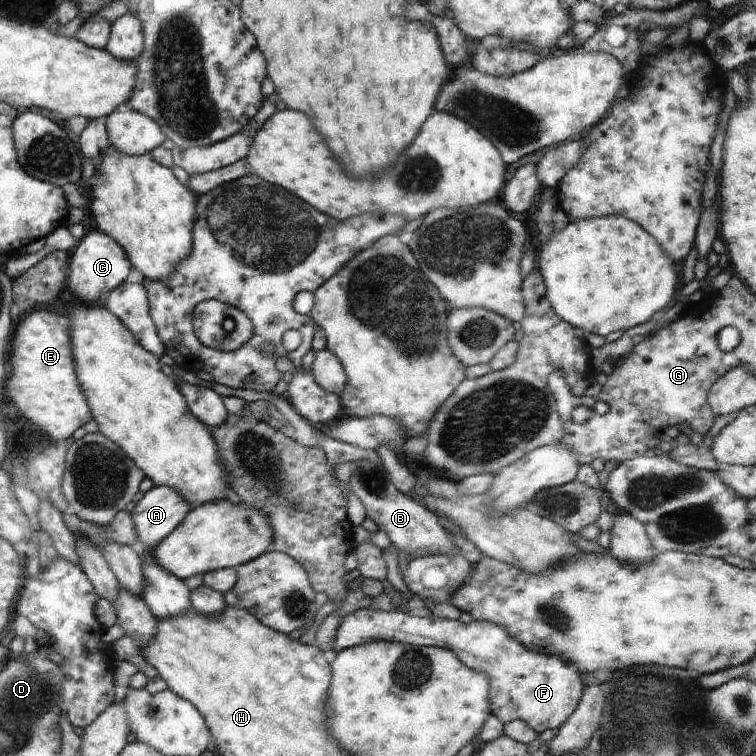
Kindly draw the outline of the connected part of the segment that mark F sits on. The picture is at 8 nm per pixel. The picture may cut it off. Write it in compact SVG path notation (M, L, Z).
M397 608L392 611L358 609L340 619L334 636L332 655L346 648L372 641L448 649L470 670L484 672L490 682L490 712L506 724L512 720L526 722L538 734L559 729L574 714L585 685L581 673L571 662L560 656L546 656L544 652L528 650L514 640L505 628L488 621L473 619L468 624L446 620L435 615L418 617Z

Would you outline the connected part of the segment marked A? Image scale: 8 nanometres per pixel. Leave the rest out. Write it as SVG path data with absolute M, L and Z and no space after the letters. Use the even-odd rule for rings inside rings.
M154 486L145 492L131 511L138 540L145 548L154 548L164 540L192 509L174 488Z

